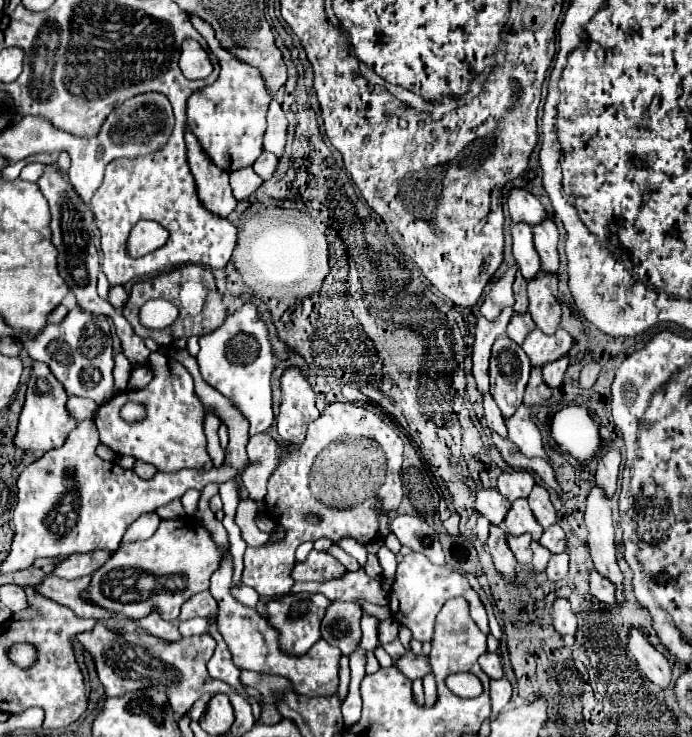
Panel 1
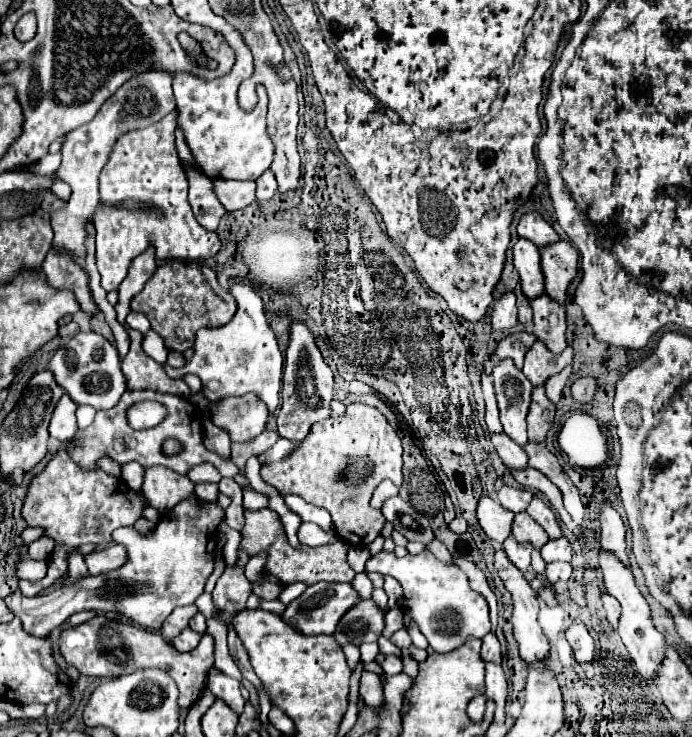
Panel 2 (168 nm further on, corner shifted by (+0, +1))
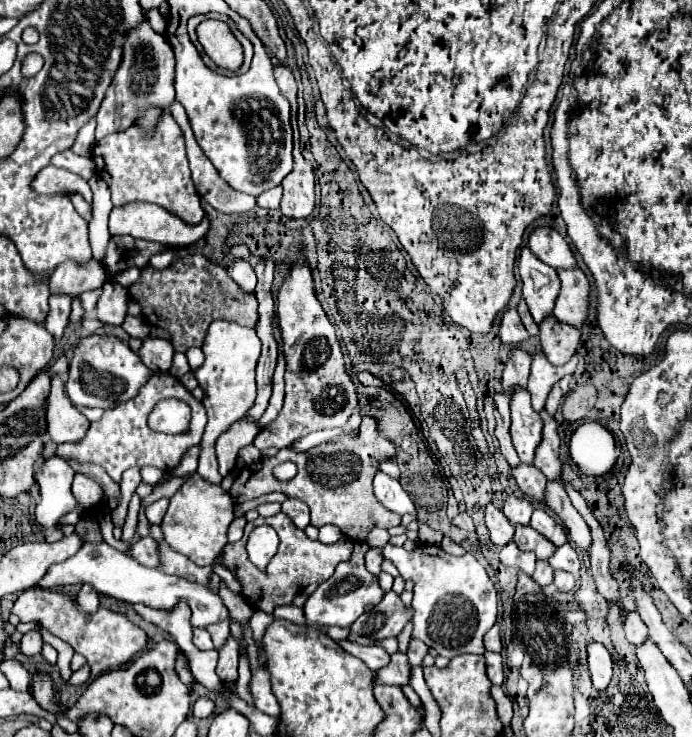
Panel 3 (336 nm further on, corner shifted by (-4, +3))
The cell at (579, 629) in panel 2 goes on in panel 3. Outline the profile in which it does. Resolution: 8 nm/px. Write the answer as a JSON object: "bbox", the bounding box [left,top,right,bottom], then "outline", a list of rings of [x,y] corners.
{"bbox":[587,643,613,691],"outline":[[[589,643],[587,645],[587,665],[589,665],[589,675],[593,681],[593,687],[597,691],[607,689],[611,675],[613,675],[613,659],[603,643]]]}

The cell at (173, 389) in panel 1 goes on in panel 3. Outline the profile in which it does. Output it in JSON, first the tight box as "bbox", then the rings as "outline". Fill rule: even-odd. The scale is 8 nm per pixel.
{"bbox":[57,373,205,483],"outline":[[[155,373],[137,393],[137,397],[123,401],[121,405],[107,409],[103,413],[103,417],[97,423],[91,423],[91,427],[87,429],[85,437],[73,443],[59,443],[57,445],[57,457],[69,461],[77,461],[77,463],[93,463],[93,465],[101,465],[107,475],[119,483],[121,473],[129,467],[143,467],[143,465],[153,465],[159,467],[161,471],[169,471],[175,469],[181,461],[181,455],[197,445],[201,441],[203,435],[203,427],[205,427],[205,409],[203,403],[197,401],[181,383],[179,379],[171,377],[169,373]],[[167,397],[175,397],[185,401],[191,407],[191,423],[189,429],[185,433],[177,433],[177,435],[167,435],[167,433],[157,433],[151,431],[147,427],[147,415],[153,409],[153,405],[161,399]]]}

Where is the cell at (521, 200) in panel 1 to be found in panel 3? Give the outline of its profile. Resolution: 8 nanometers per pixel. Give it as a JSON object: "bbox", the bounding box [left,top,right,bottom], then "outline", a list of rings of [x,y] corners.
{"bbox":[527,227,577,269],"outline":[[[553,227],[533,229],[527,245],[543,263],[553,269],[571,269],[577,265],[567,241]]]}

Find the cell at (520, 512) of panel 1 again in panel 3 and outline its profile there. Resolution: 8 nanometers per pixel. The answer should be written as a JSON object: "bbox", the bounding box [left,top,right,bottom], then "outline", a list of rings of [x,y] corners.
{"bbox":[513,525,555,561],"outline":[[[515,525],[513,541],[517,543],[517,547],[521,551],[533,551],[537,555],[537,559],[543,559],[543,561],[547,561],[551,557],[551,553],[555,553],[555,545],[529,525]]]}

